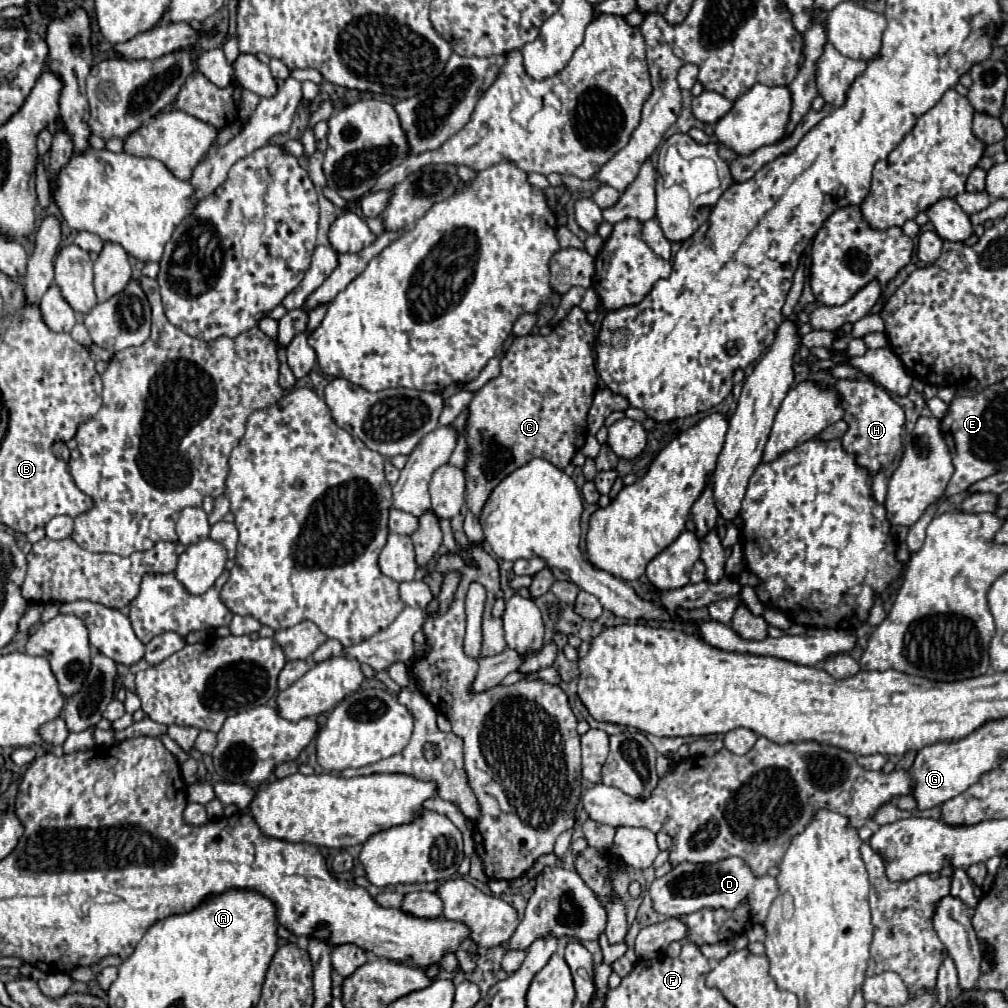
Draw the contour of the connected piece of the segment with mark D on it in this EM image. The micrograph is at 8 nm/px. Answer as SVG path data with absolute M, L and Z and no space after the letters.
M726 858L716 864L690 864L682 862L674 866L666 876L656 878L650 886L650 898L654 902L654 910L664 916L684 916L698 910L734 910L742 902L748 904L750 914L760 922L766 918L766 912L778 896L778 886L774 876L756 876L750 866L742 858Z

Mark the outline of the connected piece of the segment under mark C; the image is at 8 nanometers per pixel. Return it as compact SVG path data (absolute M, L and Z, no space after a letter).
M578 306L552 328L548 336L524 336L516 338L502 358L502 372L498 378L484 384L474 394L470 402L470 416L468 416L468 446L470 456L464 468L466 474L466 504L472 516L478 520L486 500L490 498L492 490L516 468L528 464L532 458L544 458L556 468L564 470L572 456L580 446L586 442L586 416L592 406L592 398L596 394L598 378L594 370L594 328L586 322L586 312Z

